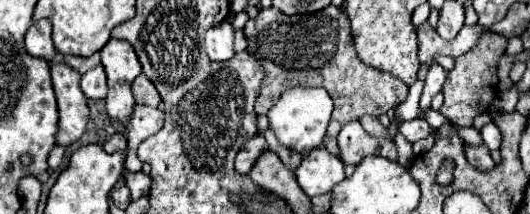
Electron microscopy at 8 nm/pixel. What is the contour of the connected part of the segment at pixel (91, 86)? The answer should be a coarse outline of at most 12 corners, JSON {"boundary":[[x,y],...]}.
{"boundary":[[101,65],[81,77],[89,99],[107,97],[107,75]]}

